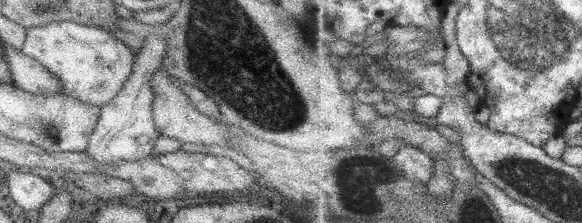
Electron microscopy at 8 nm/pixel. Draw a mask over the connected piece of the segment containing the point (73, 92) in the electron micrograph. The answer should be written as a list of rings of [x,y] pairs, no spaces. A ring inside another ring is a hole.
[[[68,21],[25,29],[20,51],[44,65],[50,75],[60,81],[62,93],[98,107],[118,94],[130,77],[133,63],[133,53],[111,32]]]

